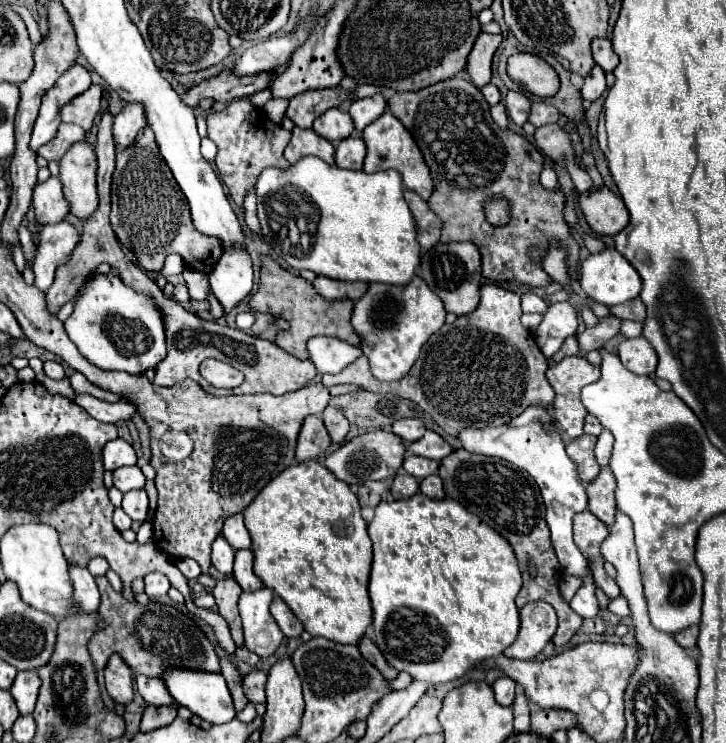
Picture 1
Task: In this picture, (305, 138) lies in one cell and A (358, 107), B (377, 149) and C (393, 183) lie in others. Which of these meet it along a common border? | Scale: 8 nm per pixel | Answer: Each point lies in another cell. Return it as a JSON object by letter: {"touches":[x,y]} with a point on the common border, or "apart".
{"A":"apart","B":"apart","C":{"touches":[314,156]}}

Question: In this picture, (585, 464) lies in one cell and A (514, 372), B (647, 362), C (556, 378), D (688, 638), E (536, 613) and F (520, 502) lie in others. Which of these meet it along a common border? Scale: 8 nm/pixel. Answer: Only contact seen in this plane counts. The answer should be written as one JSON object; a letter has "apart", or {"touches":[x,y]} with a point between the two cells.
{"A":"apart","B":"apart","C":{"touches":[575,438]},"D":"apart","E":"apart","F":"apart"}

